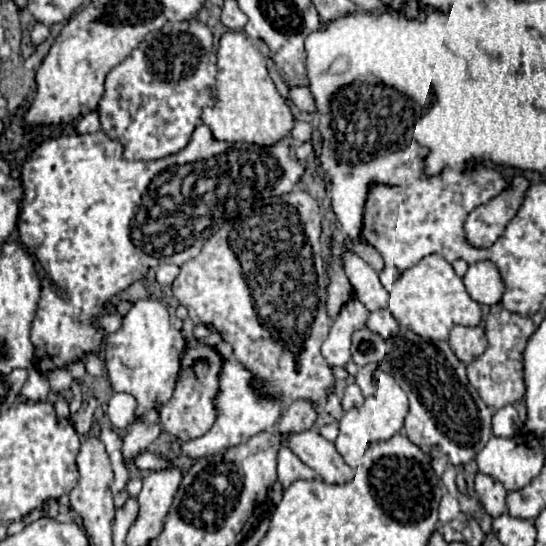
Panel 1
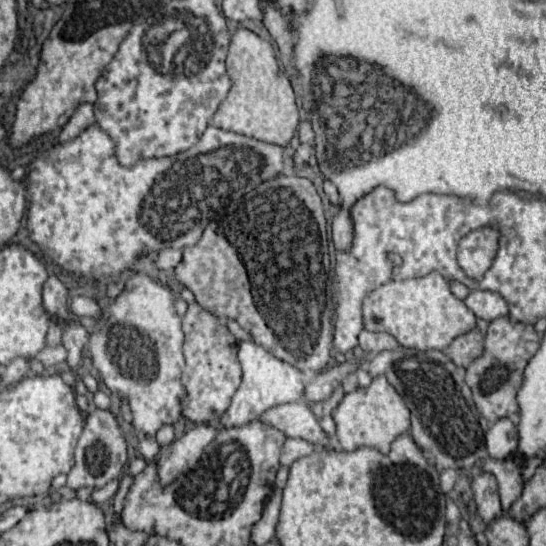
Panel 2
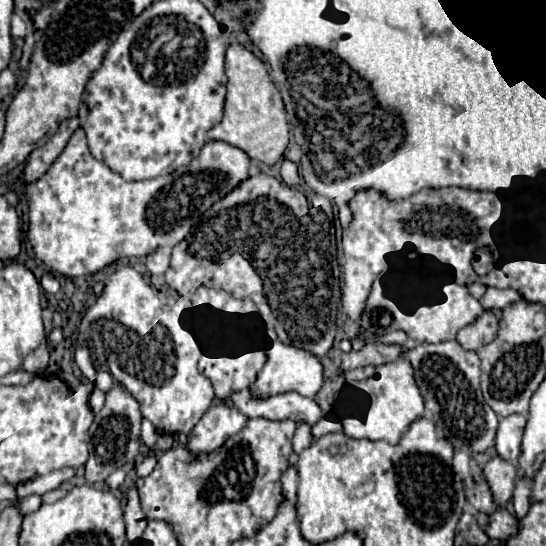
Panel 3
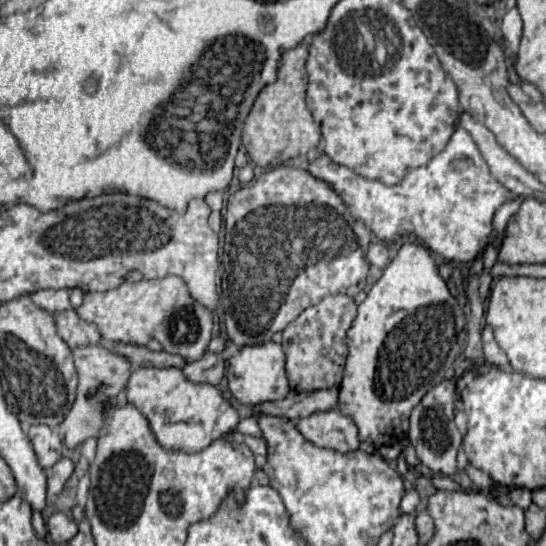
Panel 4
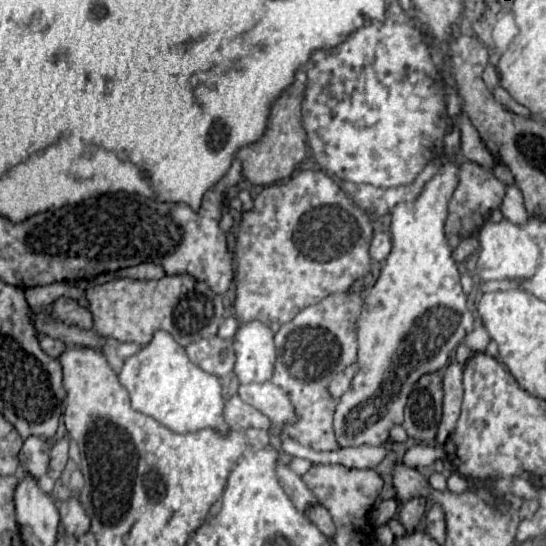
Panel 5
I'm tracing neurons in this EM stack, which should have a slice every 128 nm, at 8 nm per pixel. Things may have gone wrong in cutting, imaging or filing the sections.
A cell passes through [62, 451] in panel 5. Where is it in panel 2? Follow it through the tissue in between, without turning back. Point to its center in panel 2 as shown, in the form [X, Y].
[485, 492]

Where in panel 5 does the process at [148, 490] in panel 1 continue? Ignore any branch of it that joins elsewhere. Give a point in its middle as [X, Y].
[270, 400]

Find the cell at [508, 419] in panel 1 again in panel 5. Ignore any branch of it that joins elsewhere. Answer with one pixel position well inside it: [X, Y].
[33, 459]

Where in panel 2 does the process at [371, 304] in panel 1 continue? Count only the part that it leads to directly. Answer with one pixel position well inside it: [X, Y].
[343, 224]

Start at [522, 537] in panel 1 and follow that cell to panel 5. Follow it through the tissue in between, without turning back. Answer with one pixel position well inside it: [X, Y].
[74, 521]

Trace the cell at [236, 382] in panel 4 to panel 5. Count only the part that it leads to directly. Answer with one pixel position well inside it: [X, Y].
[254, 347]

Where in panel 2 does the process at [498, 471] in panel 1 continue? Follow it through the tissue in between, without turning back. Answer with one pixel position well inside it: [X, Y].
[510, 474]

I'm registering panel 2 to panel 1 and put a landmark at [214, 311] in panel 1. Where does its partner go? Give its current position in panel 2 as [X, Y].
[218, 298]

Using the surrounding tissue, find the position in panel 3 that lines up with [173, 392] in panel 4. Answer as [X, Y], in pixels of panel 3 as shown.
[382, 385]

